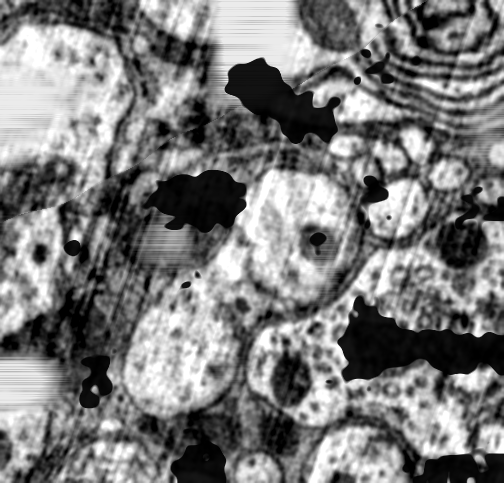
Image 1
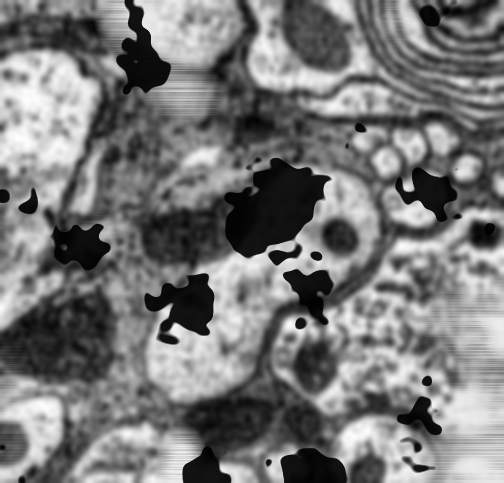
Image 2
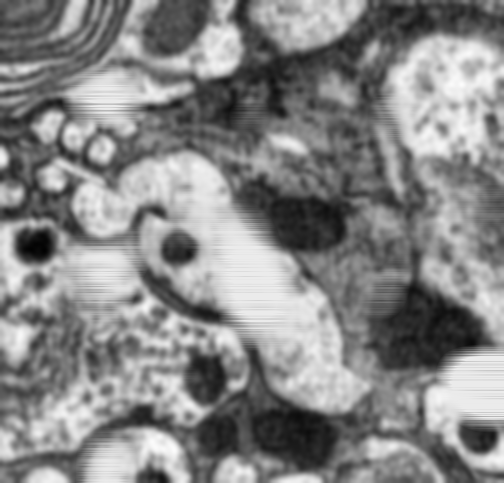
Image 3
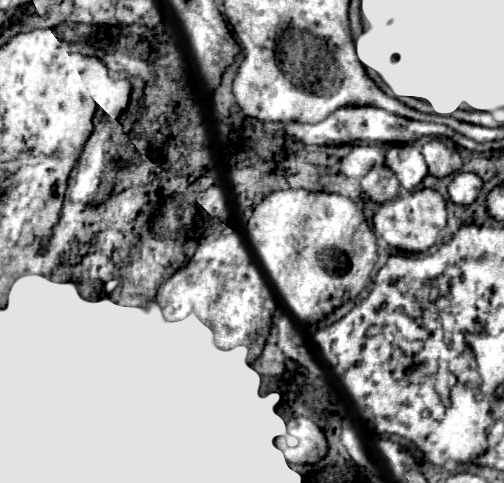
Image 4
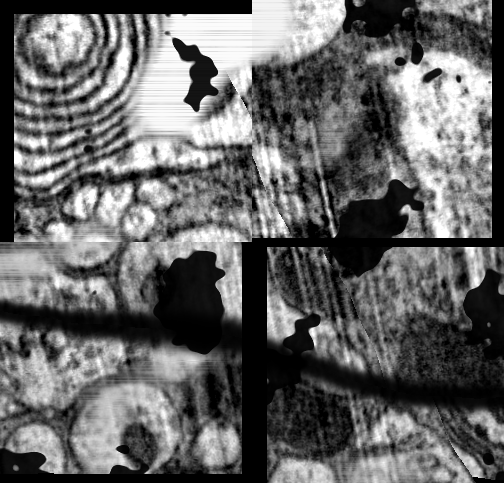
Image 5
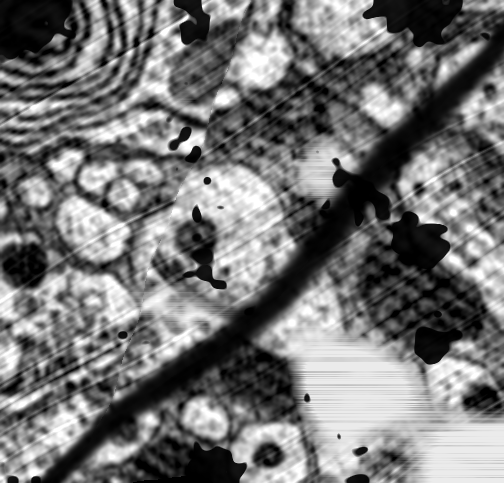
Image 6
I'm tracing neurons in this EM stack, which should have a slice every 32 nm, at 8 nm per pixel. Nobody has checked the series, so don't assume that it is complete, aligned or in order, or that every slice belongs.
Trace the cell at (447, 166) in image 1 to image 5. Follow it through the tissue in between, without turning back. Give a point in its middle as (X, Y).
(60, 234)

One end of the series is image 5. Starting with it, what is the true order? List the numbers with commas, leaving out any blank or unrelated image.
5, 4, 2, 3, 6, 1

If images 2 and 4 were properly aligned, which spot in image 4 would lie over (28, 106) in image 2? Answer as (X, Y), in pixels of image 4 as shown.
(34, 84)

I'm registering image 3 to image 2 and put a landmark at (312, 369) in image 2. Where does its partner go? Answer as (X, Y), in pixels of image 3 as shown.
(206, 380)

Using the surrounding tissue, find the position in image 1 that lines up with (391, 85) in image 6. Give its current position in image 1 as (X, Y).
(164, 71)

